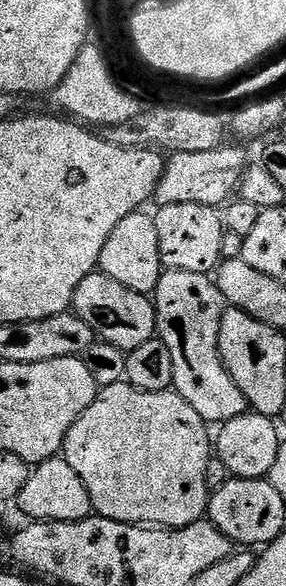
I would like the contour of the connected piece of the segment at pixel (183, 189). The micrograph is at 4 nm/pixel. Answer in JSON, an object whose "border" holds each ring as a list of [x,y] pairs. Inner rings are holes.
{"border":[[[225,145],[216,151],[186,153],[177,151],[165,162],[164,176],[156,186],[155,202],[166,205],[206,205],[219,208],[227,204],[240,190],[245,171],[250,167],[248,155],[236,147]]]}

